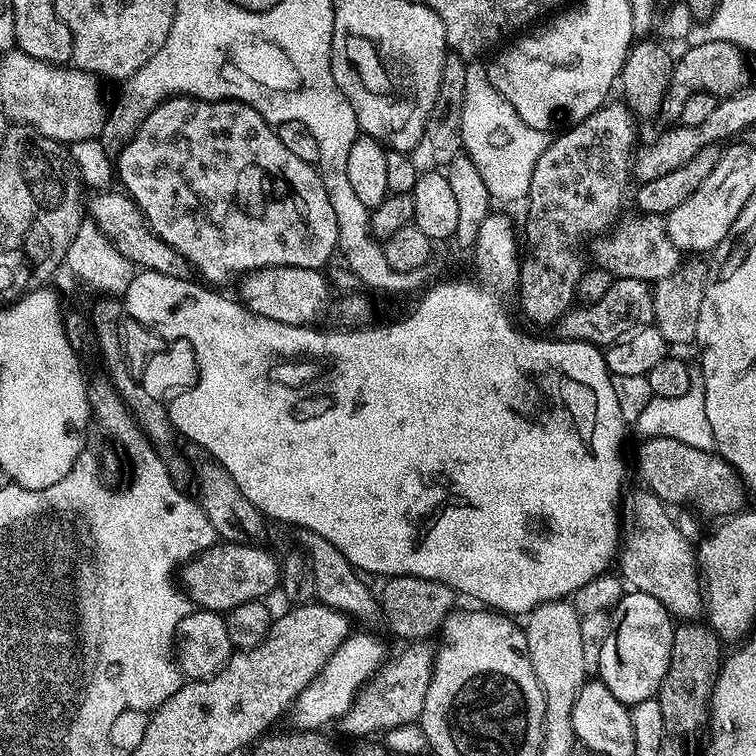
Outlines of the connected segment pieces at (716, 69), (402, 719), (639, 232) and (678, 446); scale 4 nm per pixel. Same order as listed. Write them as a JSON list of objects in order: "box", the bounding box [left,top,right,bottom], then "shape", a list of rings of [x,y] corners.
[{"box":[660,40,749,122],"shape":[[[715,40],[714,42],[693,43],[692,48],[685,50],[681,56],[675,57],[672,65],[672,77],[666,86],[666,94],[662,98],[660,116],[676,122],[679,121],[682,109],[690,94],[695,92],[715,92],[717,94],[731,94],[740,91],[749,83],[748,64],[745,53],[738,46],[730,42]]]},{"box":[340,641,436,734],"shape":[[[415,641],[407,645],[394,662],[389,661],[372,682],[361,689],[352,708],[341,719],[340,726],[350,734],[372,734],[417,723],[435,670],[436,650],[430,645],[429,641]]]},{"box":[594,214,682,282],"shape":[[[650,214],[644,221],[632,220],[629,224],[623,224],[615,229],[617,232],[614,236],[609,235],[595,245],[594,254],[598,256],[599,267],[605,268],[616,278],[638,278],[649,282],[666,278],[680,269],[682,253],[668,237],[668,225],[664,216]]]},{"box":[636,436,746,518],"shape":[[[650,436],[639,441],[636,468],[644,479],[643,487],[669,506],[692,503],[706,515],[727,518],[743,509],[746,490],[731,466],[719,454],[703,452],[674,438]]]}]

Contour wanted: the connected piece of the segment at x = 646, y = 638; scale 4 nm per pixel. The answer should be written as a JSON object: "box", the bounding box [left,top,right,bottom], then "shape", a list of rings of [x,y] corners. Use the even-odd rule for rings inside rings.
{"box":[598,590,674,706],"shape":[[[635,590],[625,591],[611,613],[612,629],[602,645],[598,679],[623,704],[631,706],[651,700],[659,693],[662,678],[666,678],[670,666],[674,617],[658,598],[650,598],[650,594]]]}

